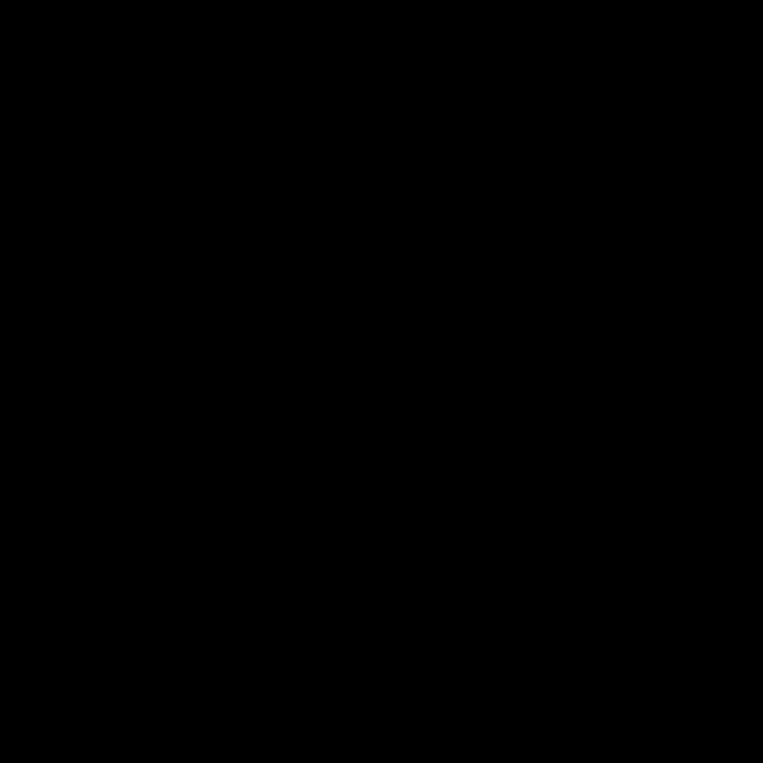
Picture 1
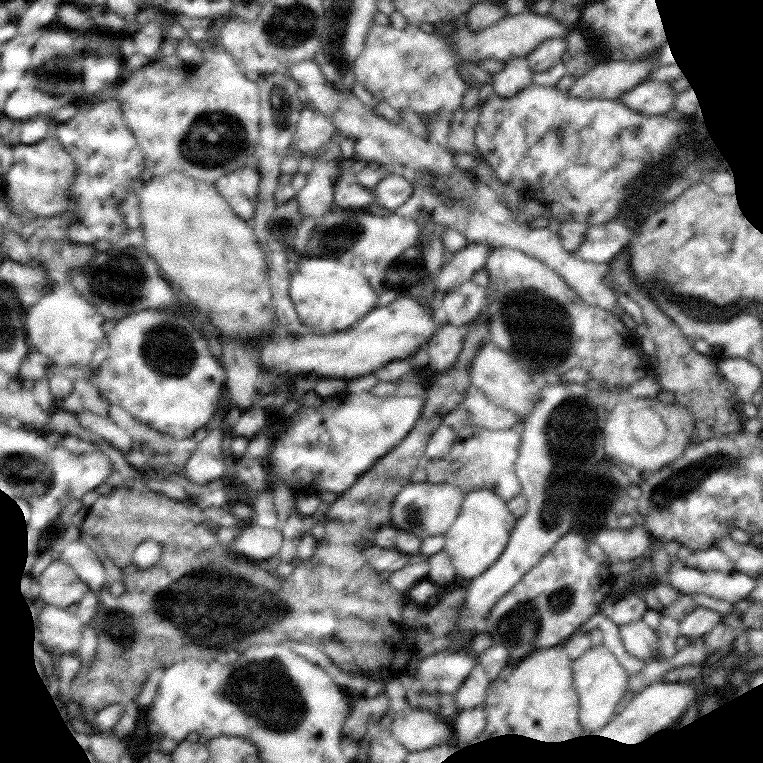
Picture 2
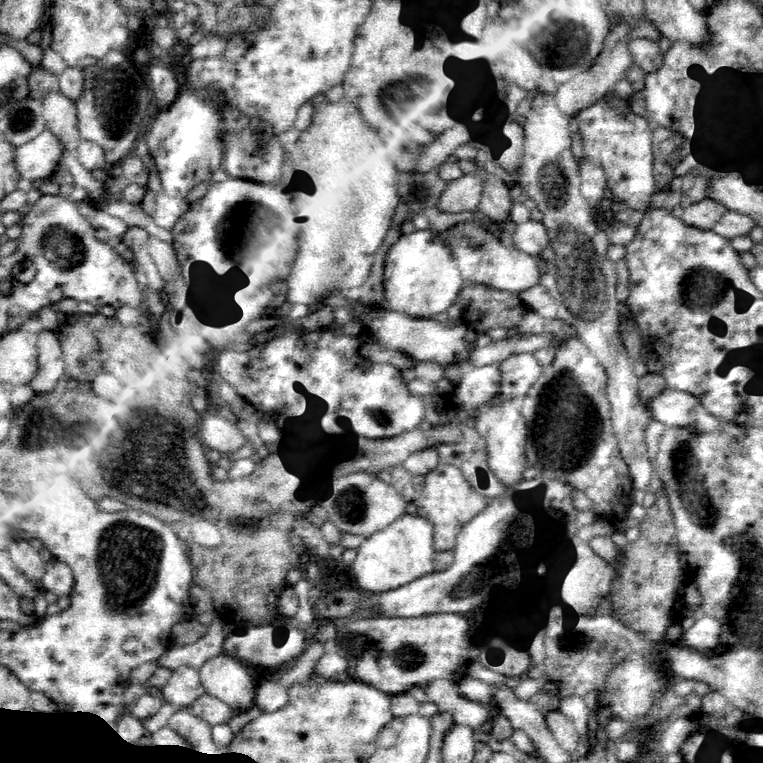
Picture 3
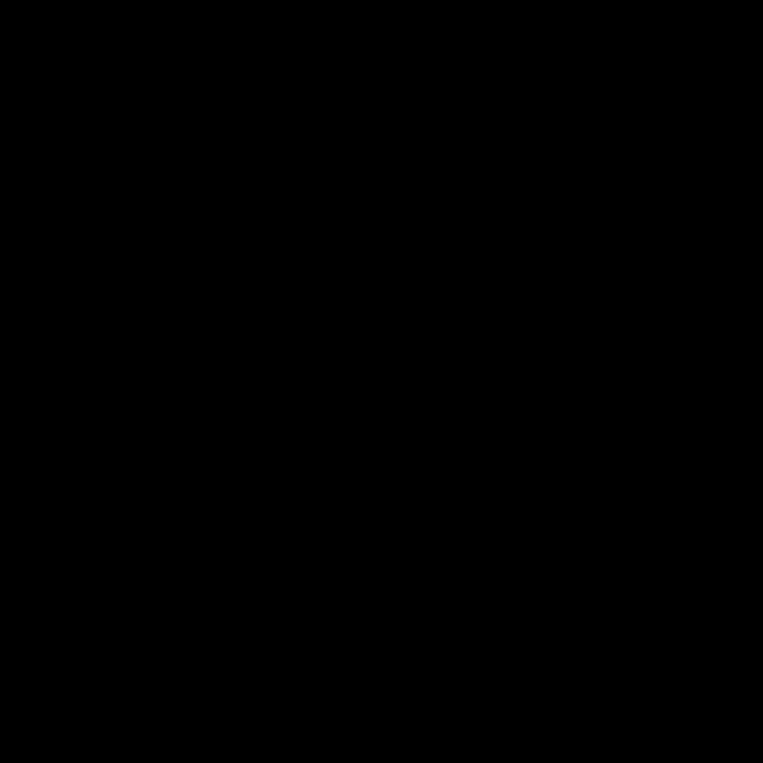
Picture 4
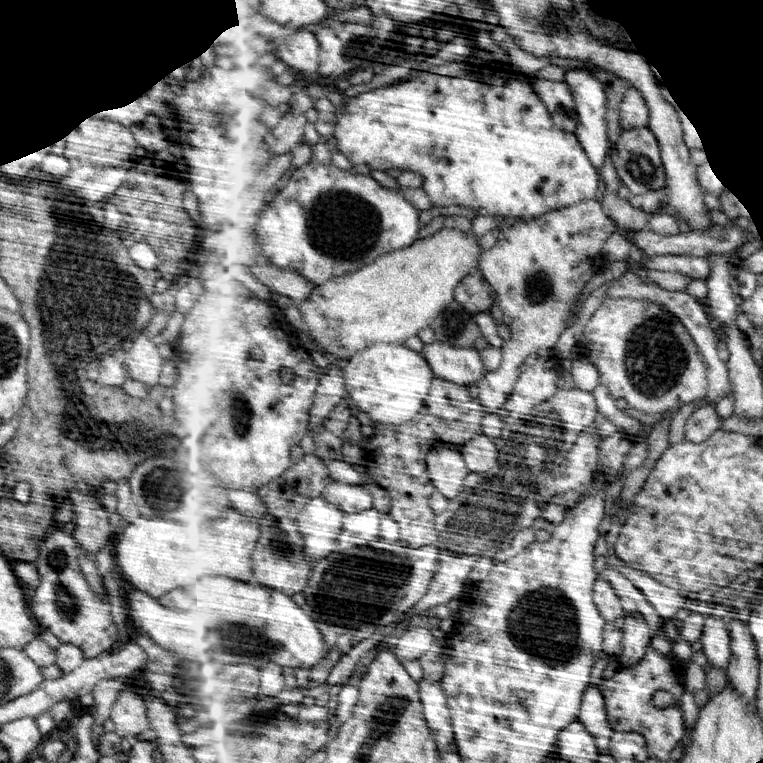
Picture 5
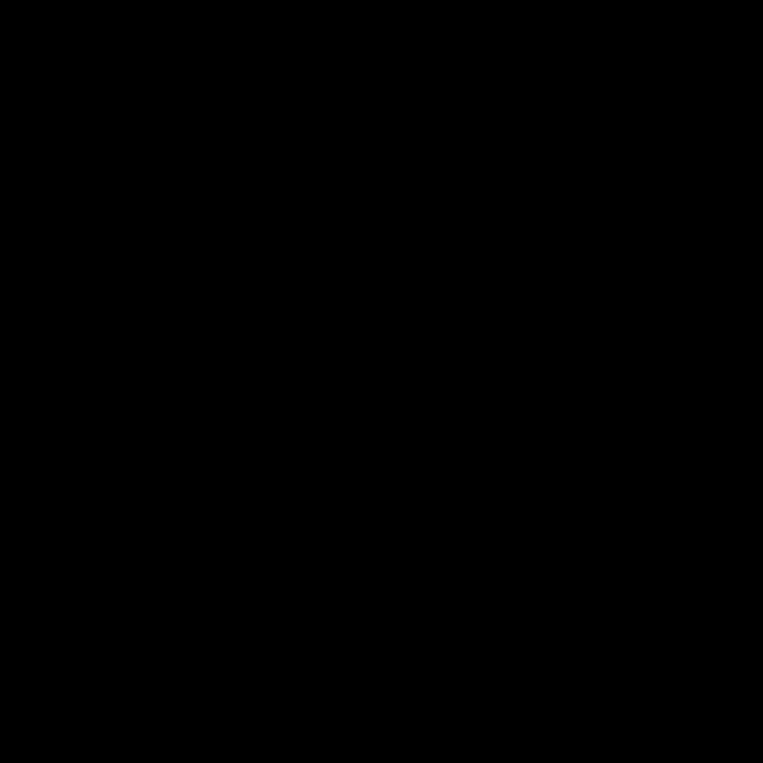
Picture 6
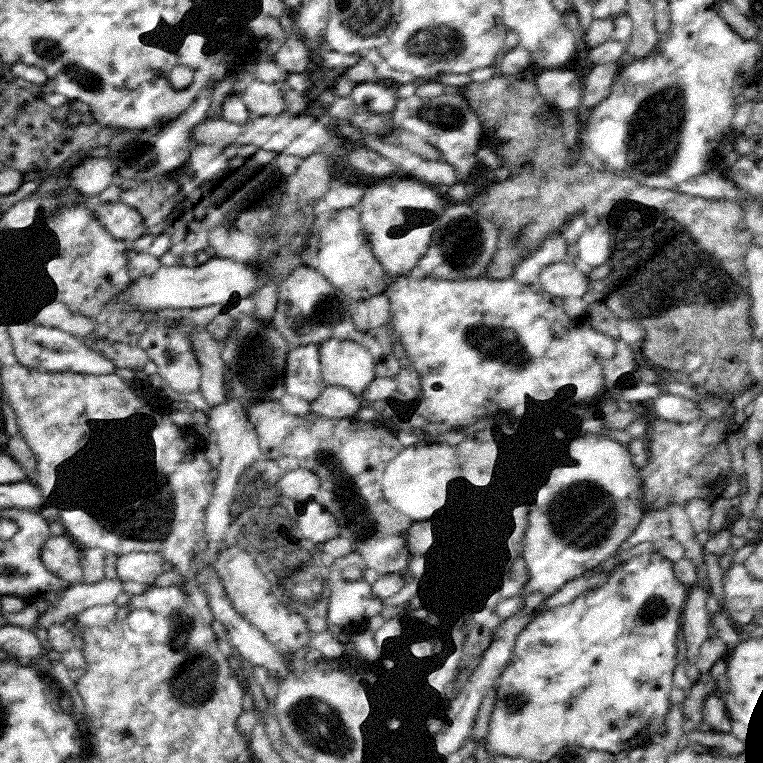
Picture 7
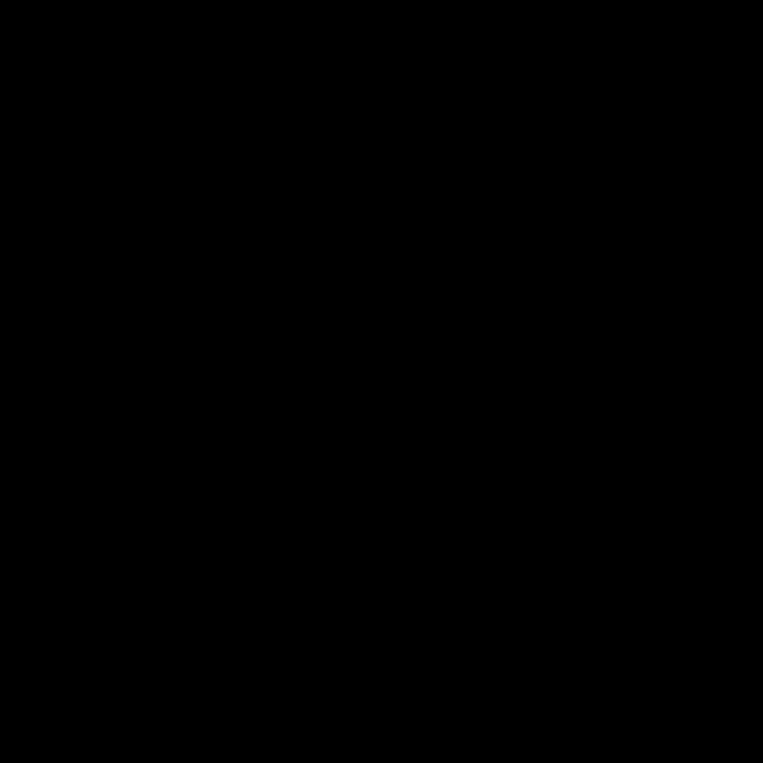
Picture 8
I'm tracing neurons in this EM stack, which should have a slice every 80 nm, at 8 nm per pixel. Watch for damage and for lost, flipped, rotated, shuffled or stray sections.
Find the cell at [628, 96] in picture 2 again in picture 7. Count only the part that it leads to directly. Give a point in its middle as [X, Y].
[0, 469]

